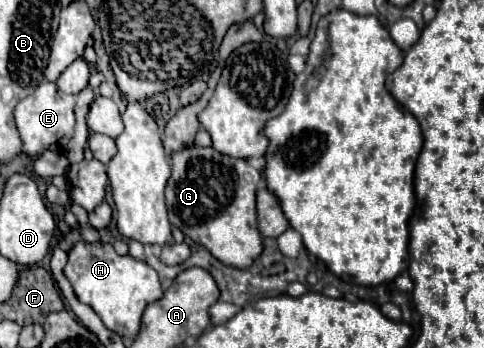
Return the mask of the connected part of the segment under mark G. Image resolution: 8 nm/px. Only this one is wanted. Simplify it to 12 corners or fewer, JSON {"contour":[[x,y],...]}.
{"contour":[[215,148],[173,154],[169,220],[227,266],[259,246],[261,172]]}

